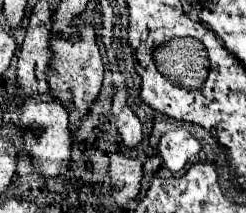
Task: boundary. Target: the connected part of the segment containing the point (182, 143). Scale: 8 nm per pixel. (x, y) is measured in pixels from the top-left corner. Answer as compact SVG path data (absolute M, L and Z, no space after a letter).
M171 130L161 136L159 140L159 156L163 158L165 166L177 174L185 168L185 164L195 158L201 150L201 144L187 132L187 130Z

